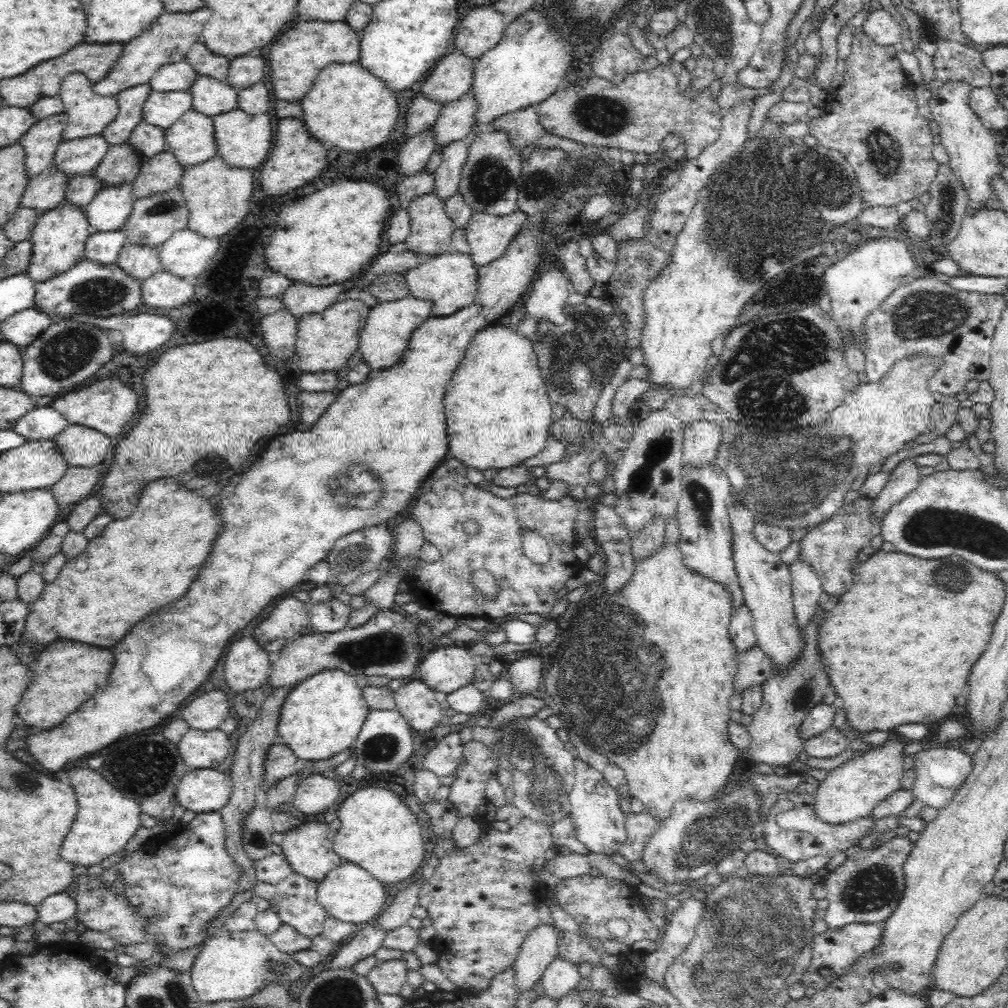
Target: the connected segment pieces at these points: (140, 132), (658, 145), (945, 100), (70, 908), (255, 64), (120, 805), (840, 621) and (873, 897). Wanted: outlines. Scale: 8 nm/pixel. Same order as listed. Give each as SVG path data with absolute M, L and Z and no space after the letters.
M142 122L136 125L127 141L136 153L147 159L167 149L166 129L166 127Z
M659 63L652 69L626 73L619 83L594 74L572 79L570 82L563 83L548 95L548 98L536 104L536 107L543 130L554 136L583 144L586 148L602 147L605 150L620 148L656 156L665 150L662 142L668 136L676 136L684 144L683 160L694 160L720 136L725 110L716 100L718 97L709 87L694 91L694 87L690 84L685 90L680 90L678 75L672 72L672 68L668 65Z
M944 81L941 86L931 90L929 109L939 126L941 143L949 154L950 167L962 179L971 201L970 213L984 208L984 202L994 199L989 178L1000 173L998 143L995 132L984 127L980 117L970 105L972 86L966 81Z
M70 893L53 894L42 900L36 906L39 920L44 924L56 924L58 922L68 922L75 920L78 922L78 903Z
M244 53L231 60L224 82L241 91L251 84L264 80L266 60L258 53Z
M72 768L68 776L72 788L76 790L80 812L70 834L64 840L60 854L74 866L82 864L90 867L124 849L136 831L142 827L142 811L138 801L122 796L118 790L114 790L110 782L106 782L102 774L94 772L92 768Z
M876 551L869 559L854 568L852 584L841 595L840 602L836 606L830 605L824 618L824 626L820 630L820 646L824 654L824 662L828 666L828 676L832 678L836 694L844 700L844 718L853 727L856 733L867 734L872 731L890 731L904 724L932 724L952 717L956 708L956 700L962 694L966 686L966 678L970 674L972 664L984 654L994 632L994 624L1002 612L1005 602L1006 584L994 571L985 571L964 560L958 555L948 555L944 558L923 559L912 554L901 552Z
M897 835L882 844L851 850L842 864L829 871L825 883L825 898L829 900L825 920L829 928L840 928L852 923L885 923L904 896L906 877L903 864L912 852L913 845L910 838Z

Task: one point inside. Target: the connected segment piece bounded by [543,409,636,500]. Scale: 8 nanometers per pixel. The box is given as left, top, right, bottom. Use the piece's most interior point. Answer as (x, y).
(586, 441)

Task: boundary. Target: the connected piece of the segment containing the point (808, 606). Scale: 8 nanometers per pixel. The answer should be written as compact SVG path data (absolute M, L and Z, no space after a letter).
M802 557L789 565L789 573L796 622L802 626L815 613L824 589L814 567Z

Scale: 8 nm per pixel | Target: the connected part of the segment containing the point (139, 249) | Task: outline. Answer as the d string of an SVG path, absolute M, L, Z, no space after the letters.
M127 243L120 250L117 263L125 272L141 282L163 270L160 247L152 247L148 244Z

